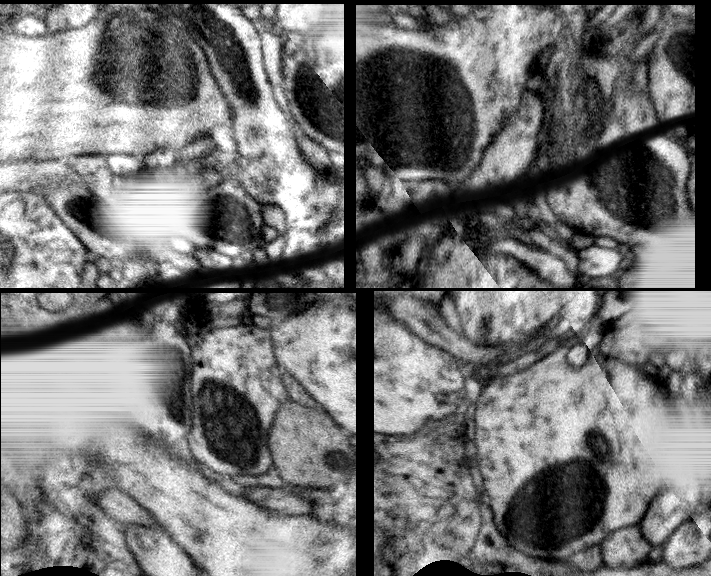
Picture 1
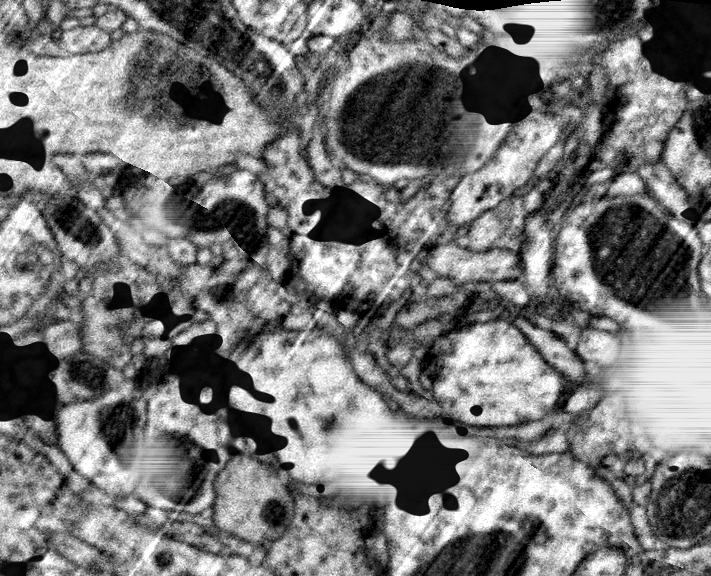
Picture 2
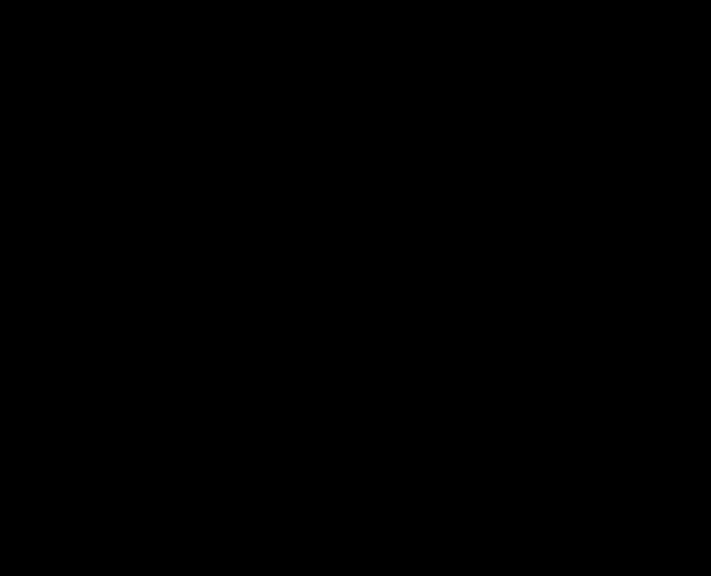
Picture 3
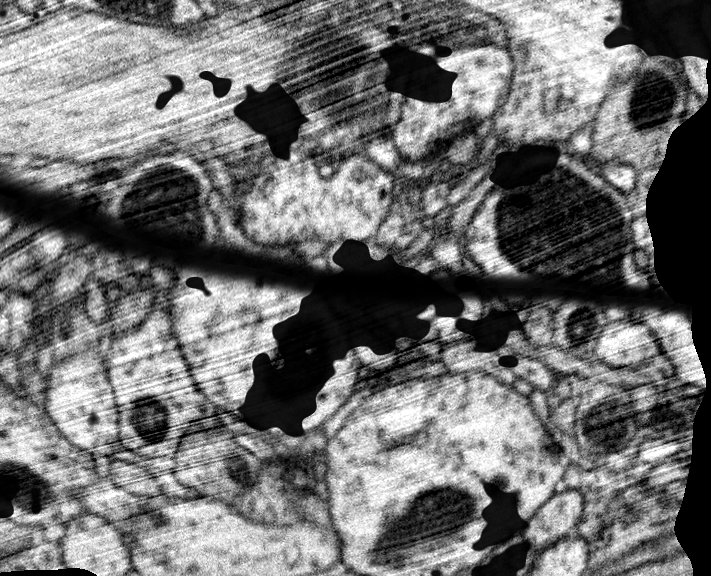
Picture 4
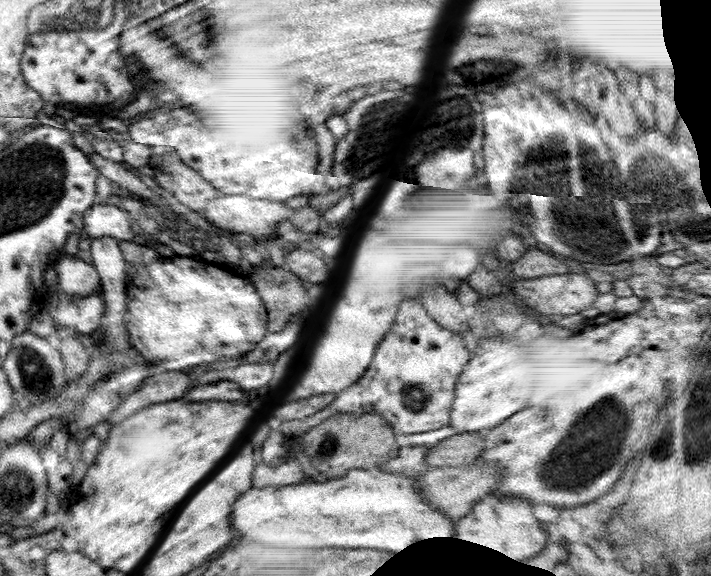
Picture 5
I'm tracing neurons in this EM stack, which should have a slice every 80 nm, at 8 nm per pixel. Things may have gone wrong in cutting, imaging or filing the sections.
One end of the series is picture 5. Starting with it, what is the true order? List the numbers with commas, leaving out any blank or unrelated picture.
5, 4, 2, 1

